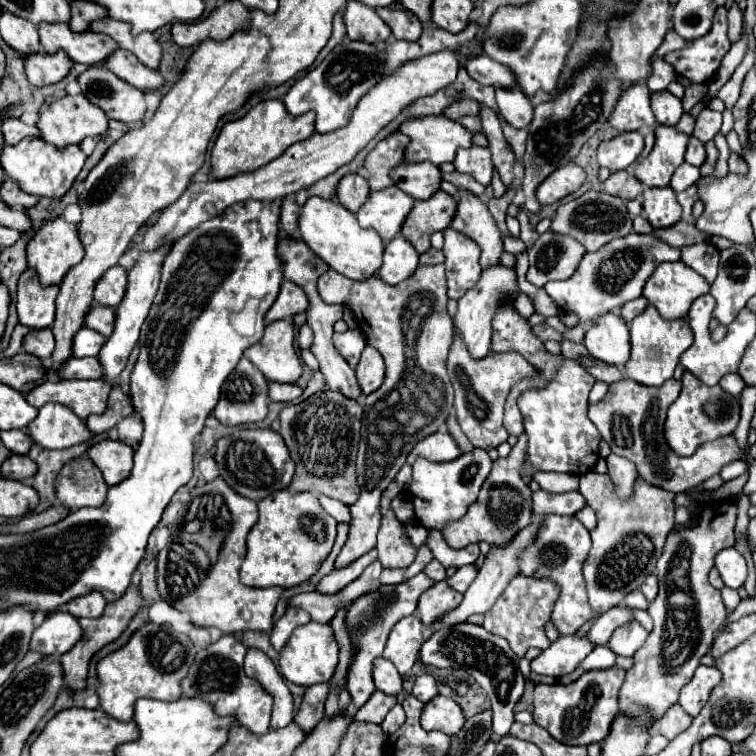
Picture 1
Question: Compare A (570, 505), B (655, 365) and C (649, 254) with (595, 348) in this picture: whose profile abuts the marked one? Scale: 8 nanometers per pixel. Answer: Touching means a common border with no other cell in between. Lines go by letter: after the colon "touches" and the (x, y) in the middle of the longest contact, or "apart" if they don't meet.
A: apart
B: touches (630, 345)
C: touches (602, 314)

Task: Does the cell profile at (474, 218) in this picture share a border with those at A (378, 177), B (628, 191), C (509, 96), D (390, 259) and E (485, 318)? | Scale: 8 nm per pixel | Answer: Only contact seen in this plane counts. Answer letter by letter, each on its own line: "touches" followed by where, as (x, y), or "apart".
A: apart
B: apart
C: apart
D: apart
E: touches (491, 266)

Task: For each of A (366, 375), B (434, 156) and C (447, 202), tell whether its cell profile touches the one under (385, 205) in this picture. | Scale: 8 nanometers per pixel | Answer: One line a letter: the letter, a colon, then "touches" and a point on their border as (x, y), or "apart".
A: apart
B: apart
C: touches (407, 216)

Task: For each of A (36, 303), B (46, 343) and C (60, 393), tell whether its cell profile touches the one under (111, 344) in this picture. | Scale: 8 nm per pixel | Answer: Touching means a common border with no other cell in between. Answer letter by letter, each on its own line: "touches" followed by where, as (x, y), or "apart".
A: apart
B: apart
C: touches (108, 381)

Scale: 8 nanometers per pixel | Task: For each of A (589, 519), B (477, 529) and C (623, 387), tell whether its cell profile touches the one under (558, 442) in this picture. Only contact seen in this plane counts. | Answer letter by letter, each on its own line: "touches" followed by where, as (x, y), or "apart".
A: apart
B: touches (524, 455)
C: touches (592, 422)

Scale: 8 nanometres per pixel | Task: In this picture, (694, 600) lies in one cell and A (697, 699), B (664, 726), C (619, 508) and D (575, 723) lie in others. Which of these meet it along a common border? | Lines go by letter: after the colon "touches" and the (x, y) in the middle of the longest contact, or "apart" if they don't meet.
A: touches (687, 682)
B: touches (665, 712)
C: touches (662, 551)
D: touches (618, 692)

